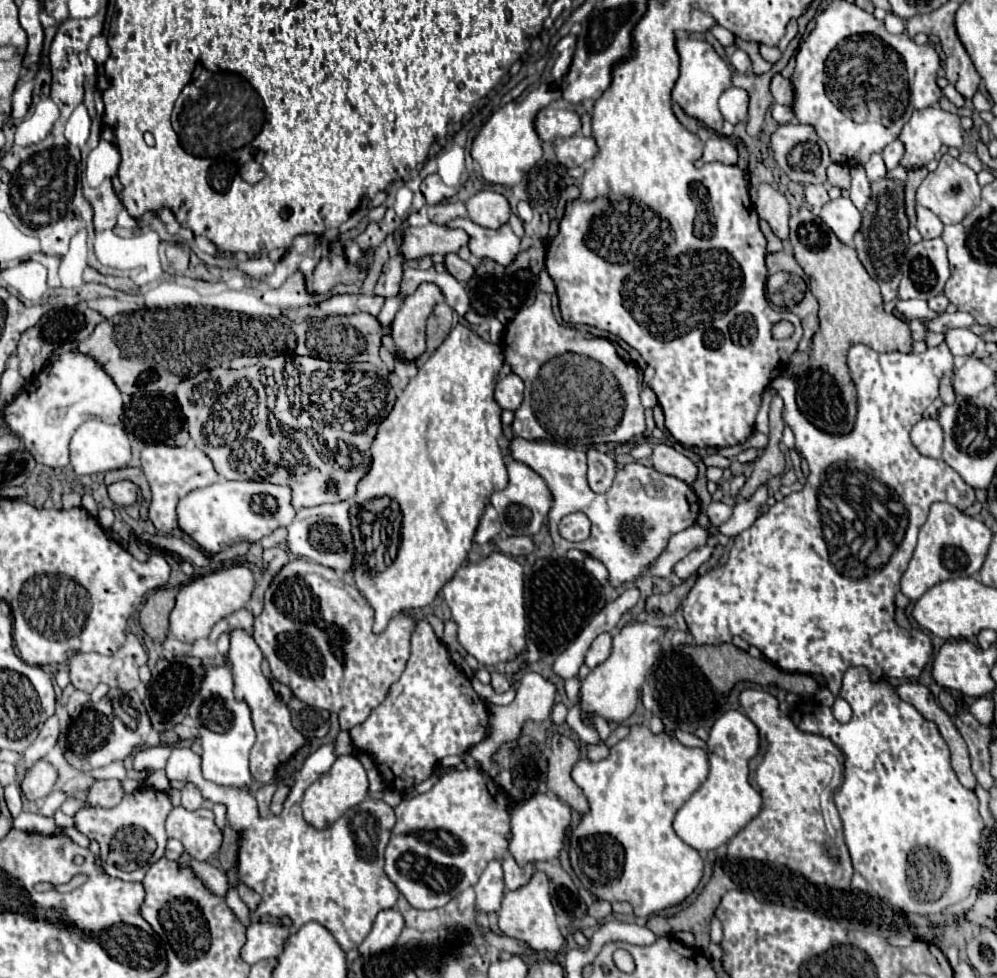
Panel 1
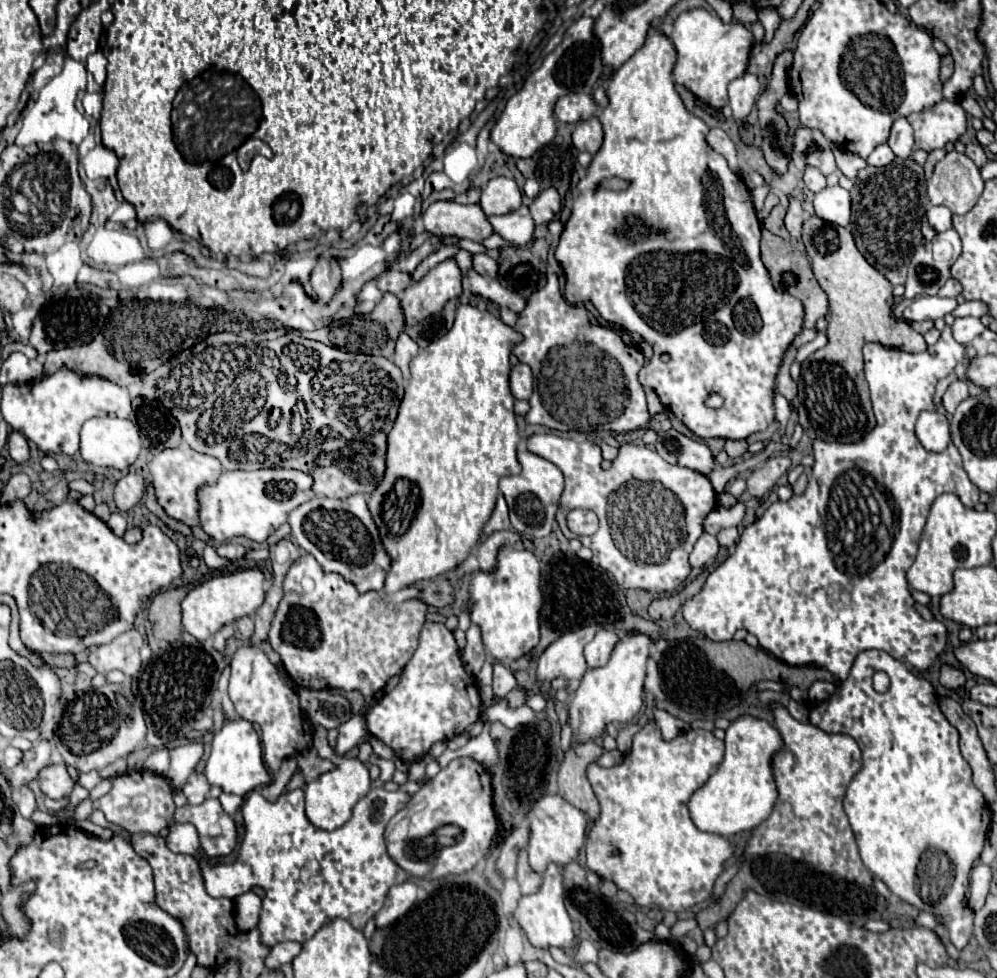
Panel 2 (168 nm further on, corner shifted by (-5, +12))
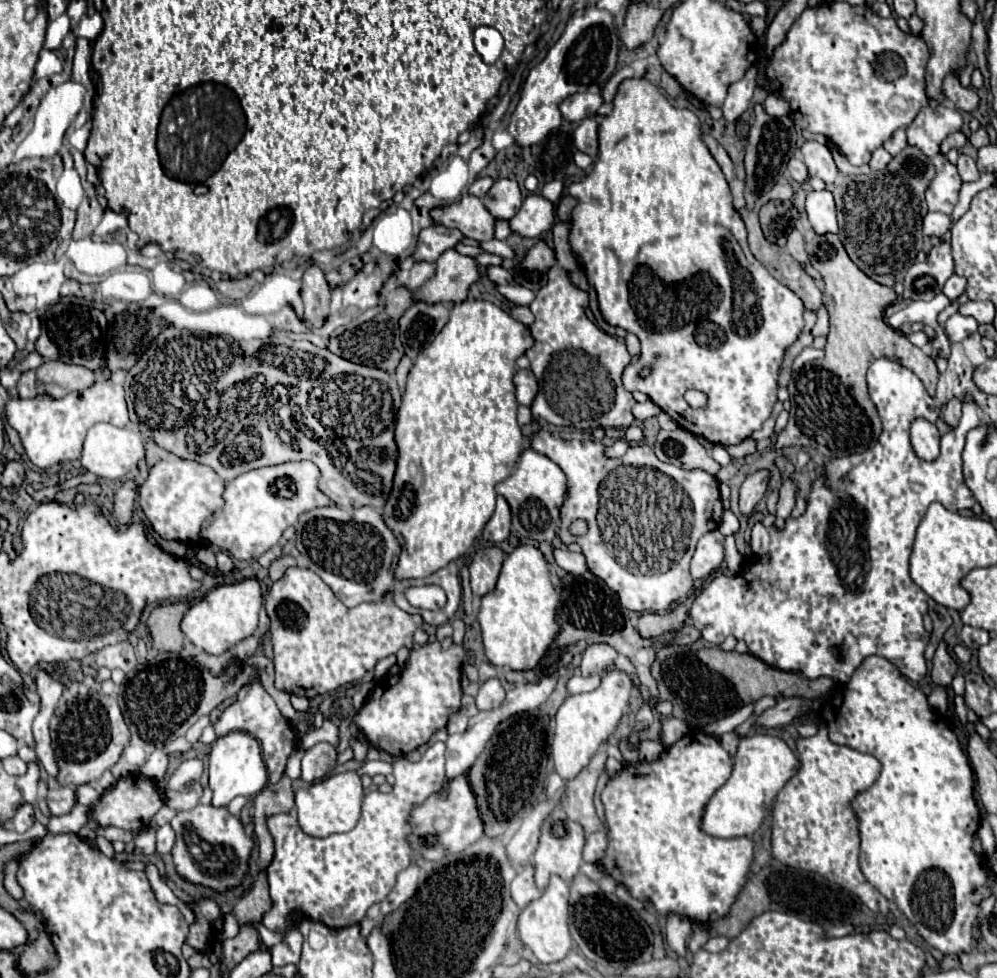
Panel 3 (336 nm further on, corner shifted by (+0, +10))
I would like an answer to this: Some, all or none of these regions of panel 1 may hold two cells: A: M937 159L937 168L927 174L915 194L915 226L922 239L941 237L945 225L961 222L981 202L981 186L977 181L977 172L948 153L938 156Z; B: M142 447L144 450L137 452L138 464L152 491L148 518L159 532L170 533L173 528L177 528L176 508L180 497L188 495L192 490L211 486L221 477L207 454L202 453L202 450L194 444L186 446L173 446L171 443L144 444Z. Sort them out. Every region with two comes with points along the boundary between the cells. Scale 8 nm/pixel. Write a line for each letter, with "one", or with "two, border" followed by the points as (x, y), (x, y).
A: two, border (917, 205), (925, 206), (944, 225)
B: one

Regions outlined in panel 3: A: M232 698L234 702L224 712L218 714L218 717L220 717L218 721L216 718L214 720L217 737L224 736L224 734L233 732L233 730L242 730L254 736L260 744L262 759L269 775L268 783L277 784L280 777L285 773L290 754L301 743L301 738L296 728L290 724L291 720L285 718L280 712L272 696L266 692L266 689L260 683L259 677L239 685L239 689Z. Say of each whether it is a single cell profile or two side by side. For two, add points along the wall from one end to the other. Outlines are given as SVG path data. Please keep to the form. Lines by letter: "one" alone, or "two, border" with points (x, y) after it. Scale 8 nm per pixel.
A: one

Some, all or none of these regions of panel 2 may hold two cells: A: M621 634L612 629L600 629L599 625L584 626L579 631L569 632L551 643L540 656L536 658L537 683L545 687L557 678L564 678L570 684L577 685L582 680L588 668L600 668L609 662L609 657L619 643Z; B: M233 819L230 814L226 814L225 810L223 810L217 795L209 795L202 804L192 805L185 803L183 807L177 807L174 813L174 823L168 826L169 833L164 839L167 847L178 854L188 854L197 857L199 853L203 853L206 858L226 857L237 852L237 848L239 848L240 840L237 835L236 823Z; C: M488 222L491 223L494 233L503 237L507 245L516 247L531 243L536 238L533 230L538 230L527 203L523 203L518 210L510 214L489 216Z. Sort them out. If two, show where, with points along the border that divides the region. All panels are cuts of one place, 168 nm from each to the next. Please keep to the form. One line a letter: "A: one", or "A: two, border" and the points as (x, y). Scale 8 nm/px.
A: two, border (599, 628), (583, 649), (583, 657), (588, 667)
B: two, border (174, 822), (188, 822), (194, 827), (201, 852)
C: one

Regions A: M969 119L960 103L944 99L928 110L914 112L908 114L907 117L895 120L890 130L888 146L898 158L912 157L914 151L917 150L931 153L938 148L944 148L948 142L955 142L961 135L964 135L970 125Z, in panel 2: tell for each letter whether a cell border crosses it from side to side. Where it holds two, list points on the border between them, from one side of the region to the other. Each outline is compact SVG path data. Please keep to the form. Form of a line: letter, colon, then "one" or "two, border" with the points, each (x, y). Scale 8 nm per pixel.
A: two, border (906, 117), (906, 121), (913, 130), (914, 150)

